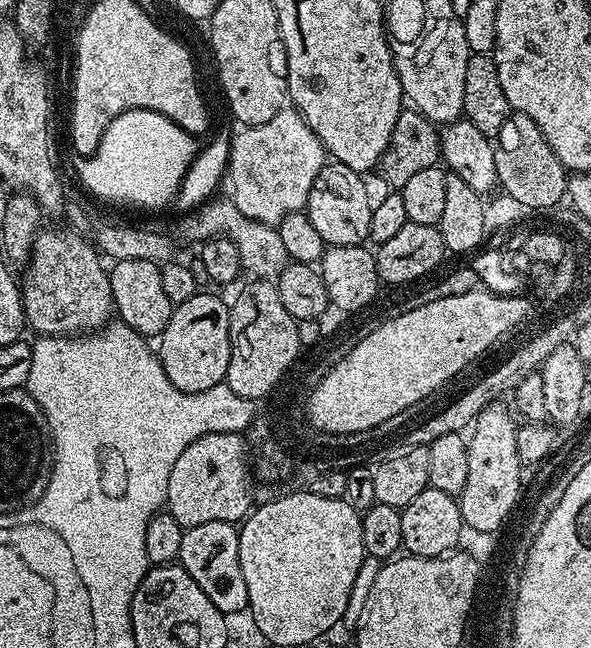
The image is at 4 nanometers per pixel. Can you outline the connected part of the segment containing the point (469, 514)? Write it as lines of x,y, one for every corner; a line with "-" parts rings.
497,402
485,406
471,425
468,441
468,457
470,458
470,474
466,476
466,486
460,491
458,503
460,505
460,519
476,530
499,533
499,528
508,520
508,515
516,508
520,500
520,455
518,454
518,420
511,411
503,408
503,403

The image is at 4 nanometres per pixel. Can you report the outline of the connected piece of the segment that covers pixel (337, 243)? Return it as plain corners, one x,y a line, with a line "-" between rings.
335,162
325,163
323,170
314,178
314,186
308,195
306,211
314,230
322,234
325,245
345,248
351,244
360,246
368,240
370,218
374,207
373,197
368,197
365,177
350,170
350,166

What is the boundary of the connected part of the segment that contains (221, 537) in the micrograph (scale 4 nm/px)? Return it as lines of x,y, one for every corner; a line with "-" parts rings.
206,522
203,526
194,526
184,530
182,550
178,561
180,567
198,582
202,594
218,606
225,614
245,611
248,608
246,578
242,578
240,561
240,533
237,525
230,522

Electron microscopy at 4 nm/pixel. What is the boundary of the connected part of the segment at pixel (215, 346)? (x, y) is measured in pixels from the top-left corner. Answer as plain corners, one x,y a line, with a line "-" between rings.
197,291
194,298
175,305
170,322
158,337
158,355
166,376
183,392
205,392
210,386
225,383
228,374
232,357
230,308
210,292

